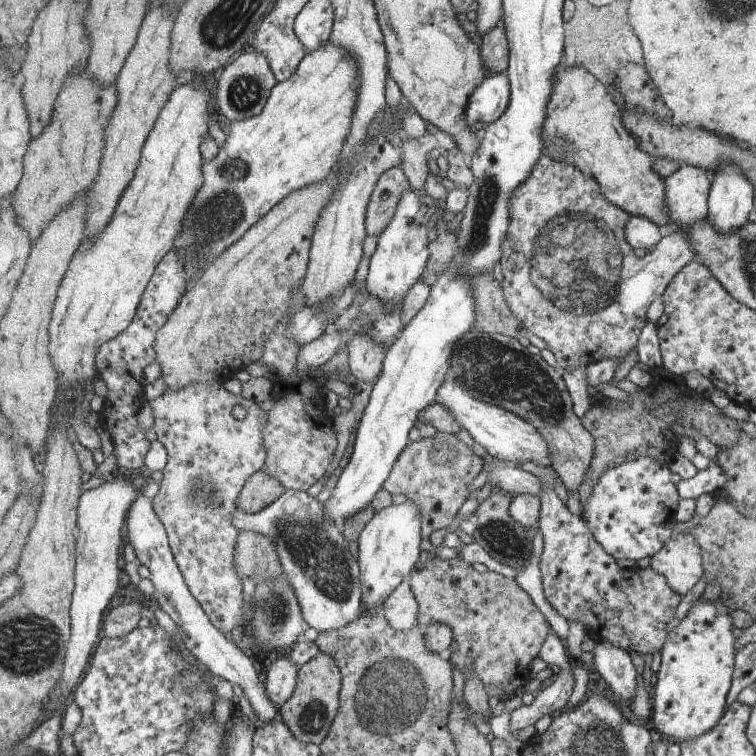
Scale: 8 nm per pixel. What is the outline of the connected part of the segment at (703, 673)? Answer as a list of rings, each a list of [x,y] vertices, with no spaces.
[[[721,598],[715,601],[697,599],[679,624],[668,632],[668,640],[660,651],[661,664],[656,673],[658,681],[654,688],[652,722],[663,737],[671,742],[681,743],[712,731],[724,717],[727,695],[732,687],[735,670],[735,642],[737,630],[732,610],[723,604]]]

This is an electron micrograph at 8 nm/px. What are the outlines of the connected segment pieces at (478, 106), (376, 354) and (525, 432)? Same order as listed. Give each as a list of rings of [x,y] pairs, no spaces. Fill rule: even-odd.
[[[495,73],[483,80],[483,84],[476,85],[475,92],[467,102],[467,110],[465,110],[465,122],[470,126],[474,122],[482,122],[485,127],[494,123],[501,118],[505,111],[509,108],[510,98],[512,95],[512,86],[507,73]]]
[[[359,333],[349,344],[349,369],[357,380],[368,381],[374,386],[380,377],[386,357],[384,348],[369,334]]]
[[[453,378],[446,379],[444,385],[438,390],[438,396],[437,402],[443,404],[455,416],[461,428],[467,430],[470,436],[487,450],[490,457],[504,462],[511,461],[515,464],[533,462],[539,466],[552,467],[550,444],[533,423],[503,407],[473,398]]]

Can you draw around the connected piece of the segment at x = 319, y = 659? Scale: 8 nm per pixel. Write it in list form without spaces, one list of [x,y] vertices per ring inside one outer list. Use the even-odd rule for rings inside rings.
[[[320,652],[312,661],[304,664],[298,672],[298,681],[293,696],[279,708],[279,717],[292,733],[306,743],[318,744],[328,737],[340,709],[342,672],[337,661],[325,652]]]

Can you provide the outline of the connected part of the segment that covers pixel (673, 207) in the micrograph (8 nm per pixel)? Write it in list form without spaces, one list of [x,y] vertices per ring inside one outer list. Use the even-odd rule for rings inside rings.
[[[687,164],[666,178],[666,203],[671,224],[685,230],[708,218],[712,181],[711,172],[707,169]]]

